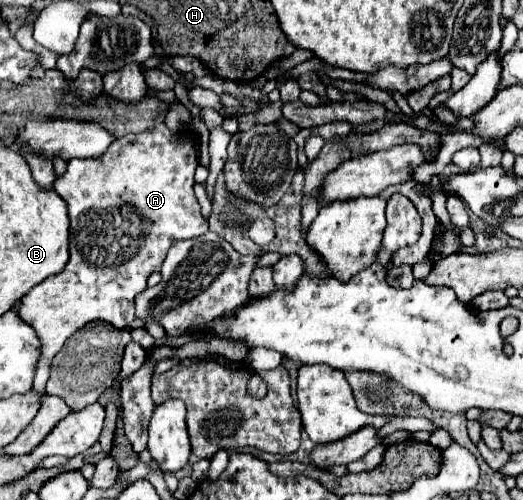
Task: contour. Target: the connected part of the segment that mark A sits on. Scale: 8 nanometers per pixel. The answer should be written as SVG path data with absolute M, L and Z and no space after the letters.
M161 123L153 131L125 135L97 159L71 159L67 163L67 173L57 177L55 193L59 193L69 207L71 257L63 273L47 277L17 303L19 317L37 331L41 341L41 359L35 371L37 391L45 391L45 383L51 373L51 359L75 331L79 331L85 323L99 319L111 323L115 329L127 327L135 319L135 295L145 291L147 277L161 269L167 249L175 241L207 233L207 221L203 219L201 207L193 193L193 175L197 165L199 155L195 133L171 133L167 125Z

